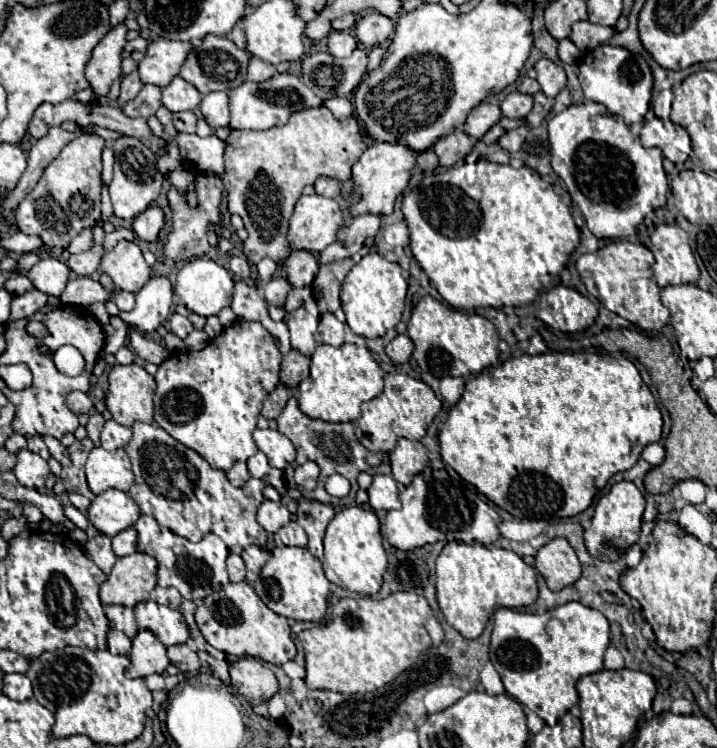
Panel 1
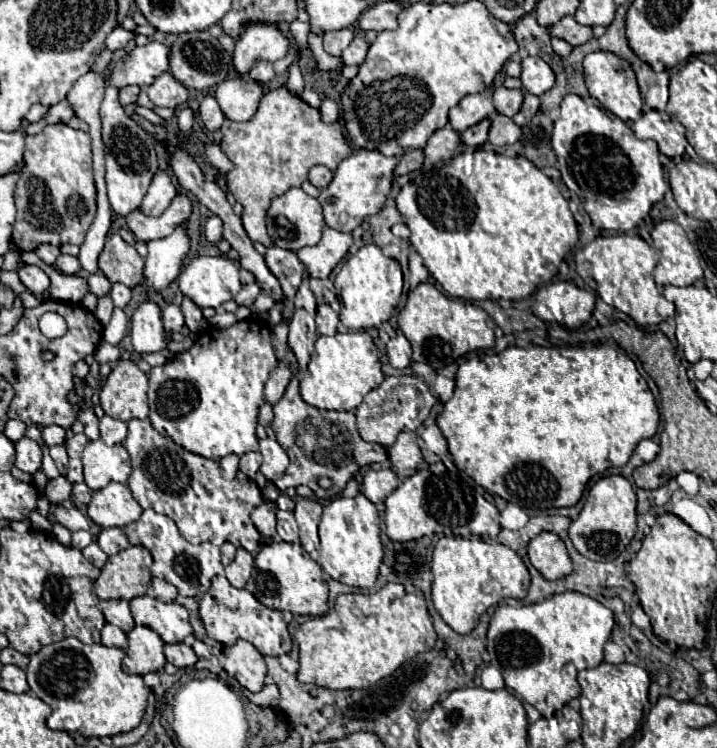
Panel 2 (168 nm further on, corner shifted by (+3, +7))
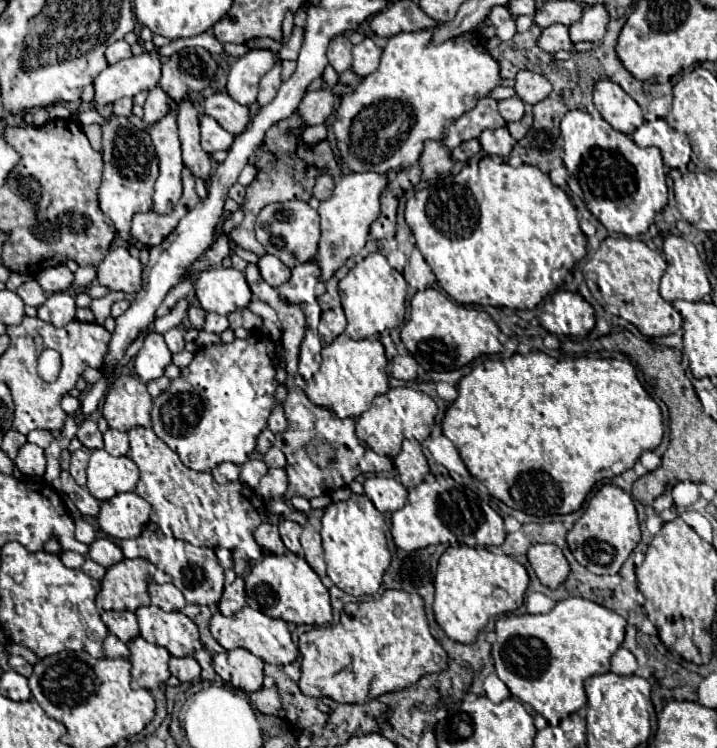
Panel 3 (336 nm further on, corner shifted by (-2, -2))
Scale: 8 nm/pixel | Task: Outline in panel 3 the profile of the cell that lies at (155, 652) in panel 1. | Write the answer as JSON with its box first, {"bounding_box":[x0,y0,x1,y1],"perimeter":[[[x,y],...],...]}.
{"bounding_box":[128,637,170,689],"perimeter":[[[136,637],[128,643],[130,649],[131,685],[134,689],[154,689],[160,683],[166,683],[170,677],[168,659],[170,653],[160,647]]]}

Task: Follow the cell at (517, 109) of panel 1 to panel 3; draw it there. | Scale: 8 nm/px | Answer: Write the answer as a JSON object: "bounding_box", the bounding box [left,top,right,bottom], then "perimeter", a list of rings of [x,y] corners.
{"bounding_box":[498,97,524,123],"perimeter":[[[518,97],[502,99],[502,101],[498,101],[498,111],[508,123],[510,121],[520,121],[524,117],[524,103]]]}

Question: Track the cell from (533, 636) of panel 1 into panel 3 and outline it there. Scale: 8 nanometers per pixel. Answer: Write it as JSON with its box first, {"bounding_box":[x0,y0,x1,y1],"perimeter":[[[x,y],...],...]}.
{"bounding_box":[492,597,626,727],"perimeter":[[[568,597],[544,615],[510,615],[496,621],[492,659],[496,675],[514,697],[540,713],[550,727],[586,705],[584,679],[610,671],[610,657],[622,645],[626,619],[618,613],[582,599]]]}

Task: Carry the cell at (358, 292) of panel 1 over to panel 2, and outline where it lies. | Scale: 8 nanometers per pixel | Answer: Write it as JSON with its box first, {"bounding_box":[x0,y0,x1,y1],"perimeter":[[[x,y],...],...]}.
{"bounding_box":[331,238,403,331],"perimeter":[[[361,238],[355,239],[348,255],[351,256],[358,250],[359,252],[351,256],[345,264],[345,260],[341,261],[331,273],[333,274],[333,286],[335,280],[337,300],[339,300],[339,310],[335,311],[340,311],[340,320],[350,331],[379,328],[383,322],[387,322],[395,312],[397,302],[401,298],[401,290],[403,290],[403,274],[401,274],[399,262],[383,256],[381,248],[377,248],[375,244],[363,245]]]}

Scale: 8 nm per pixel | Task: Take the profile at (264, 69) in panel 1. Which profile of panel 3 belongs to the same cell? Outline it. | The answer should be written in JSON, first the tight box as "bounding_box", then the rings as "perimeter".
{"bounding_box":[258,61,282,105],"perimeter":[[[276,61],[276,65],[260,79],[260,93],[258,93],[258,103],[260,105],[268,105],[276,97],[276,91],[282,83],[280,69],[282,69],[282,65],[280,65],[280,61]]]}

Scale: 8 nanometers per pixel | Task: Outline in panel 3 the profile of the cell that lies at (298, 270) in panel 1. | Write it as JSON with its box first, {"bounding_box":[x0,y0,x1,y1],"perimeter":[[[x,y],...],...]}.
{"bounding_box":[256,255,290,287],"perimeter":[[[262,255],[256,265],[260,269],[262,279],[272,287],[278,287],[286,283],[286,279],[290,279],[290,269],[274,255]]]}

